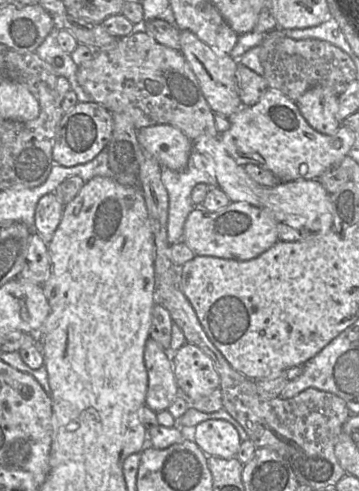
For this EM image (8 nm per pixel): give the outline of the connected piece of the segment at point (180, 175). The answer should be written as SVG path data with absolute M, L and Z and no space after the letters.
M193 147L183 170L161 168L161 181L169 199L167 241L171 245L183 238L186 218L194 208L191 199L194 186L205 183L217 187L215 163L211 157L204 156Z

